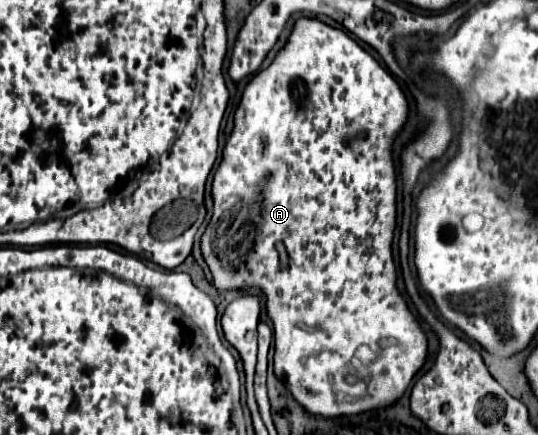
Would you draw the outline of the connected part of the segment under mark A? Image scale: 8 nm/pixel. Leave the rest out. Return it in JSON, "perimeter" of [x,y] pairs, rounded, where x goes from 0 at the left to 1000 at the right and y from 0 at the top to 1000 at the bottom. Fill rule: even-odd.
{"perimeter":[[[558,39],[543,62],[543,76],[535,80],[532,103],[517,117],[509,140],[494,159],[480,163],[468,177],[468,186],[457,195],[450,228],[446,228],[446,241],[435,260],[435,297],[431,297],[431,306],[420,324],[420,338],[413,347],[413,370],[398,398],[398,416],[394,416],[398,485],[394,485],[390,513],[383,517],[383,531],[372,549],[372,572],[375,572],[379,600],[394,628],[394,655],[405,669],[428,669],[428,664],[457,669],[457,664],[476,660],[491,674],[494,720],[509,747],[509,789],[513,789],[509,857],[532,885],[539,908],[576,954],[595,954],[595,959],[617,963],[617,959],[643,959],[643,954],[662,954],[662,949],[677,949],[688,940],[732,931],[751,908],[766,867],[781,853],[781,844],[792,830],[796,779],[792,779],[784,747],[766,724],[762,706],[755,701],[755,692],[747,687],[747,678],[736,660],[740,637],[736,637],[736,609],[732,609],[732,591],[729,591],[729,549],[732,549],[732,526],[736,526],[736,375],[732,375],[729,338],[732,338],[732,324],[743,310],[747,292],[755,287],[755,278],[758,278],[758,232],[755,232],[743,195],[684,117],[677,117],[636,67],[613,62],[591,44]],[[669,793],[680,793],[699,811],[699,825],[691,834],[677,839],[658,816],[658,807]],[[625,903],[636,903],[639,913],[651,913],[658,922],[651,922],[651,926],[628,922]]]}

